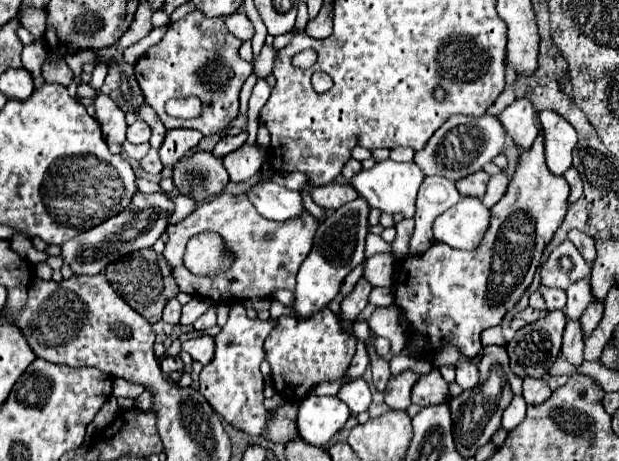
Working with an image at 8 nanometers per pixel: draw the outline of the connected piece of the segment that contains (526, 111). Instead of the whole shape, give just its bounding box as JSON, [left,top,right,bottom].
[499,97,539,149]

